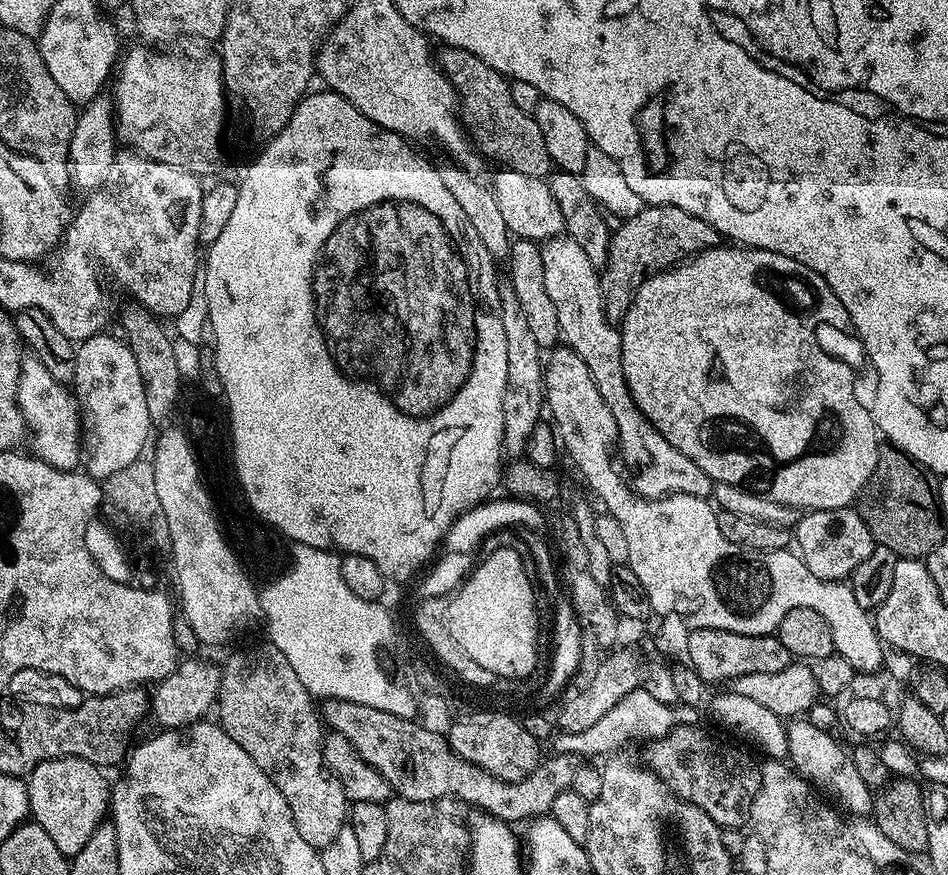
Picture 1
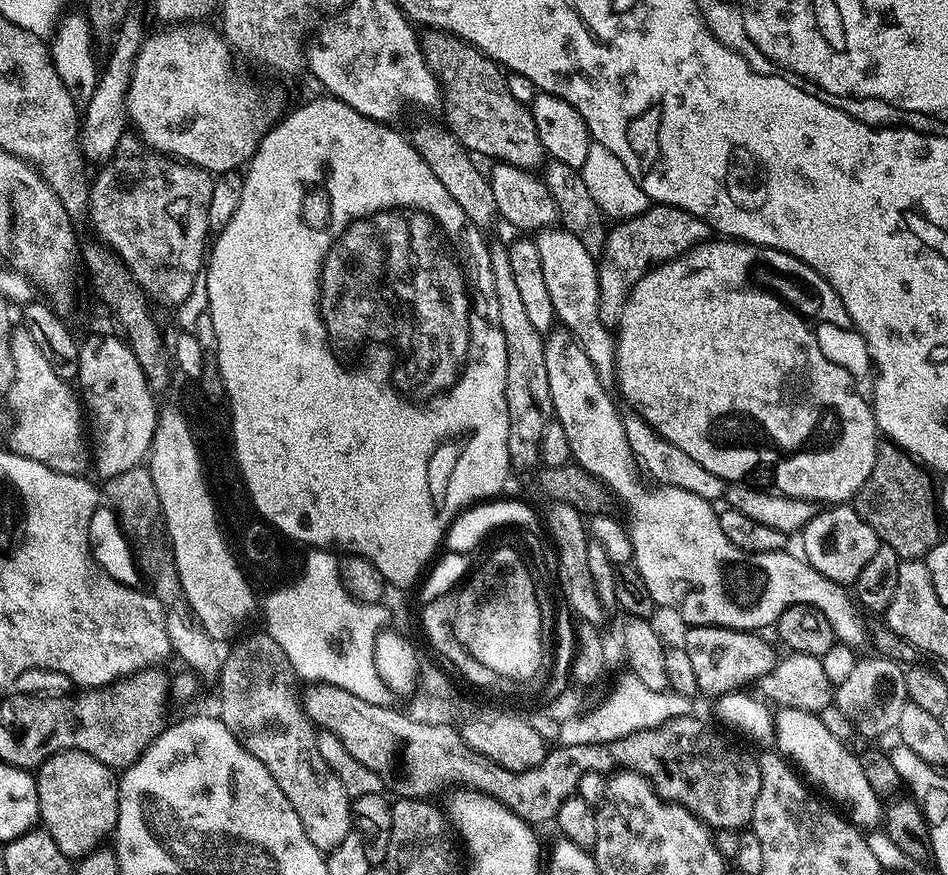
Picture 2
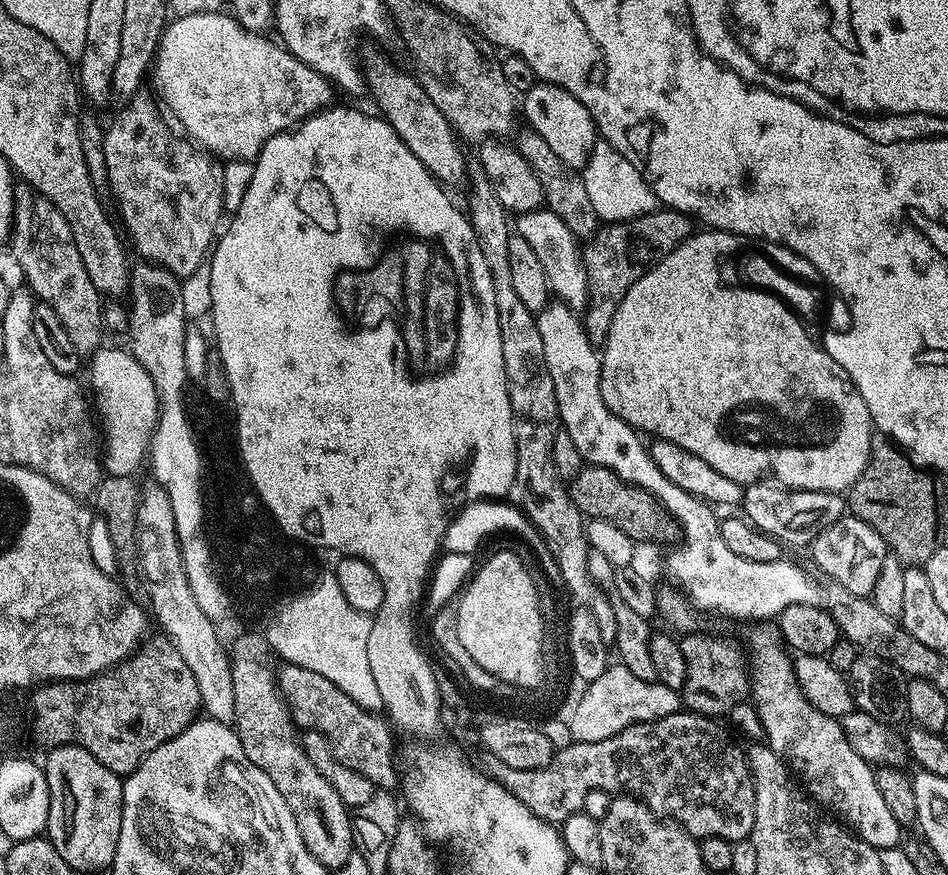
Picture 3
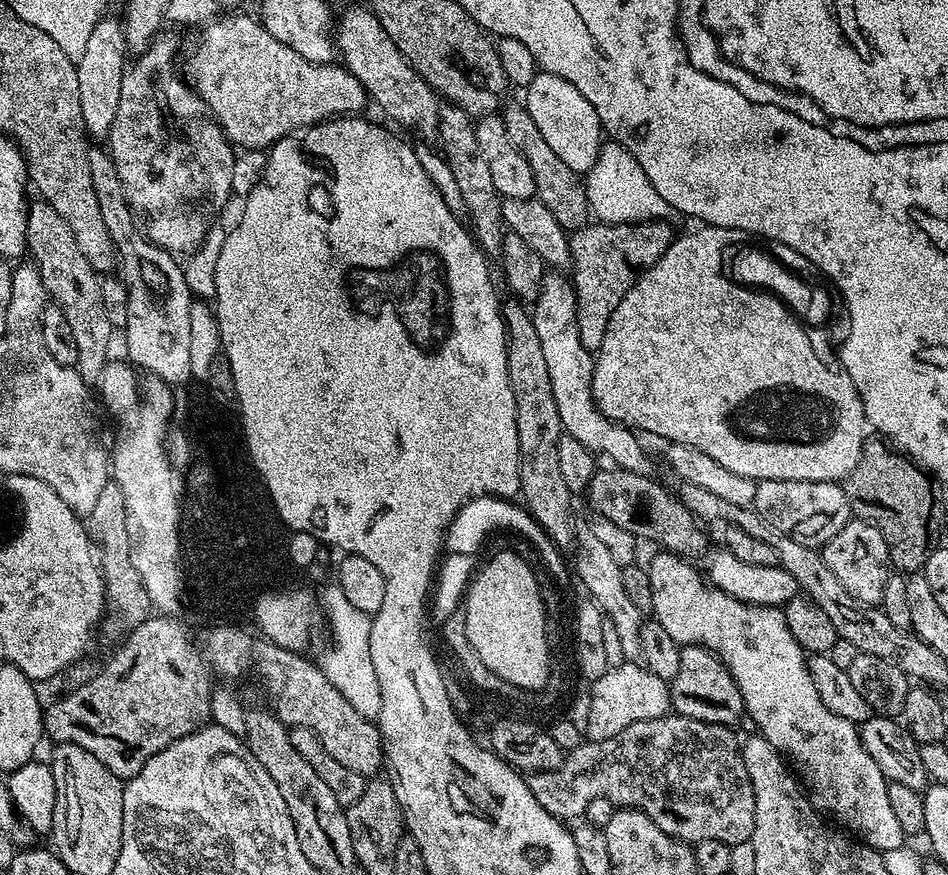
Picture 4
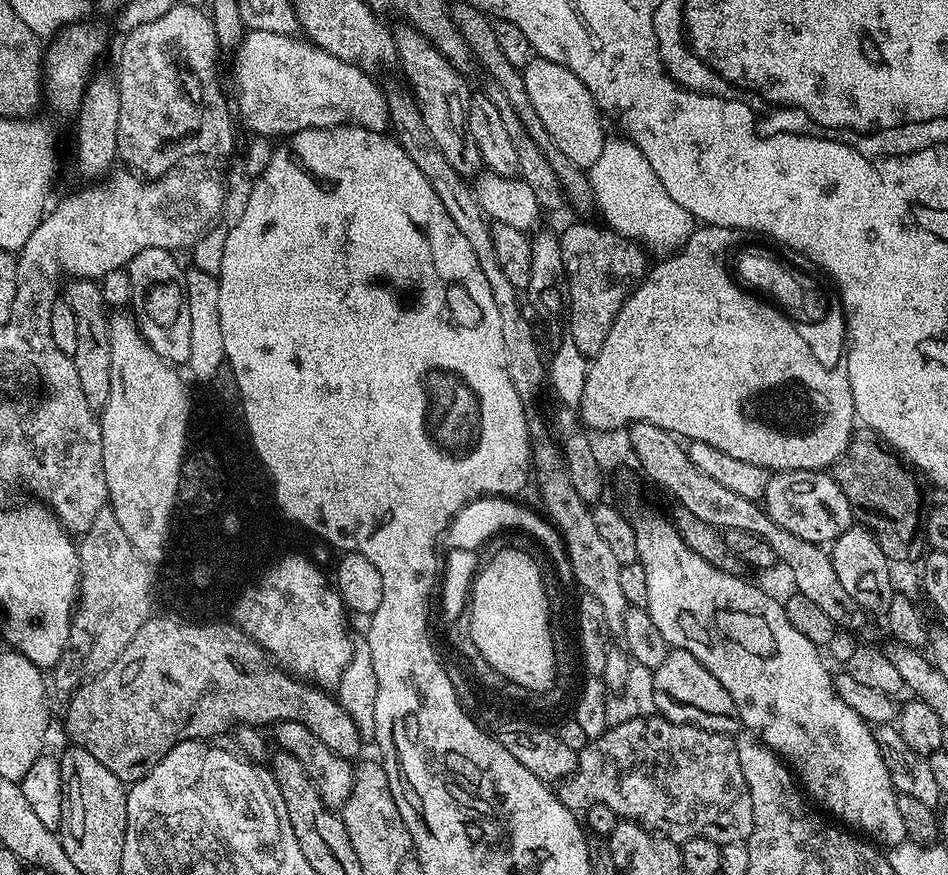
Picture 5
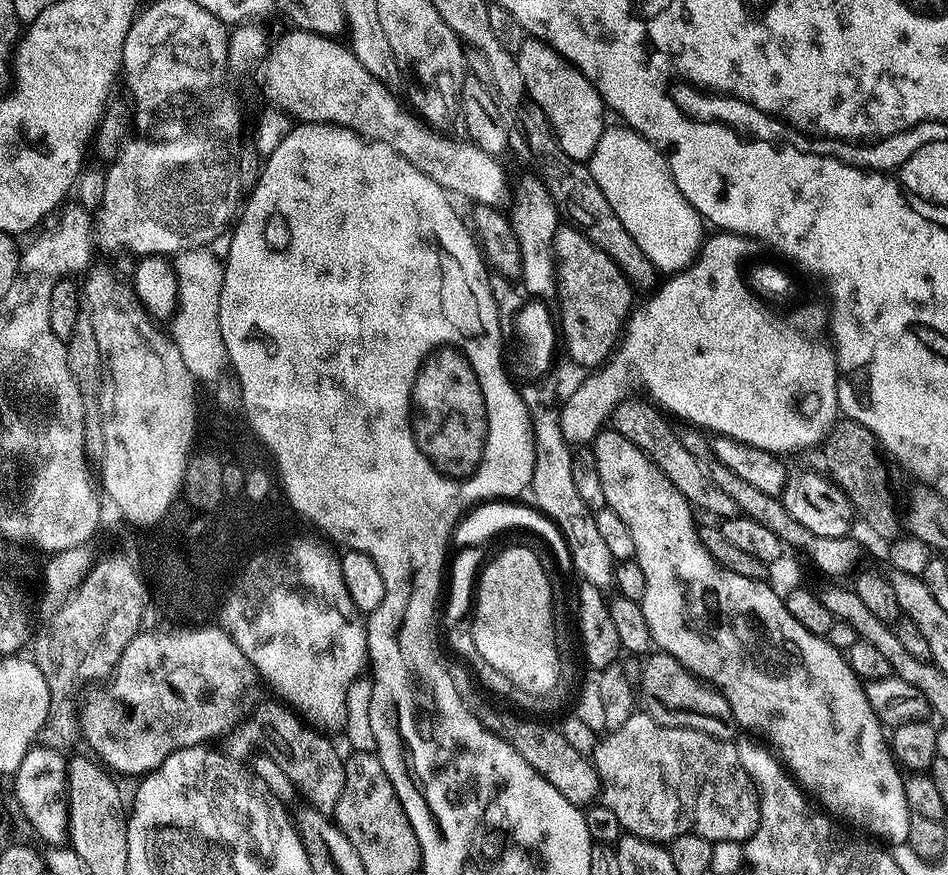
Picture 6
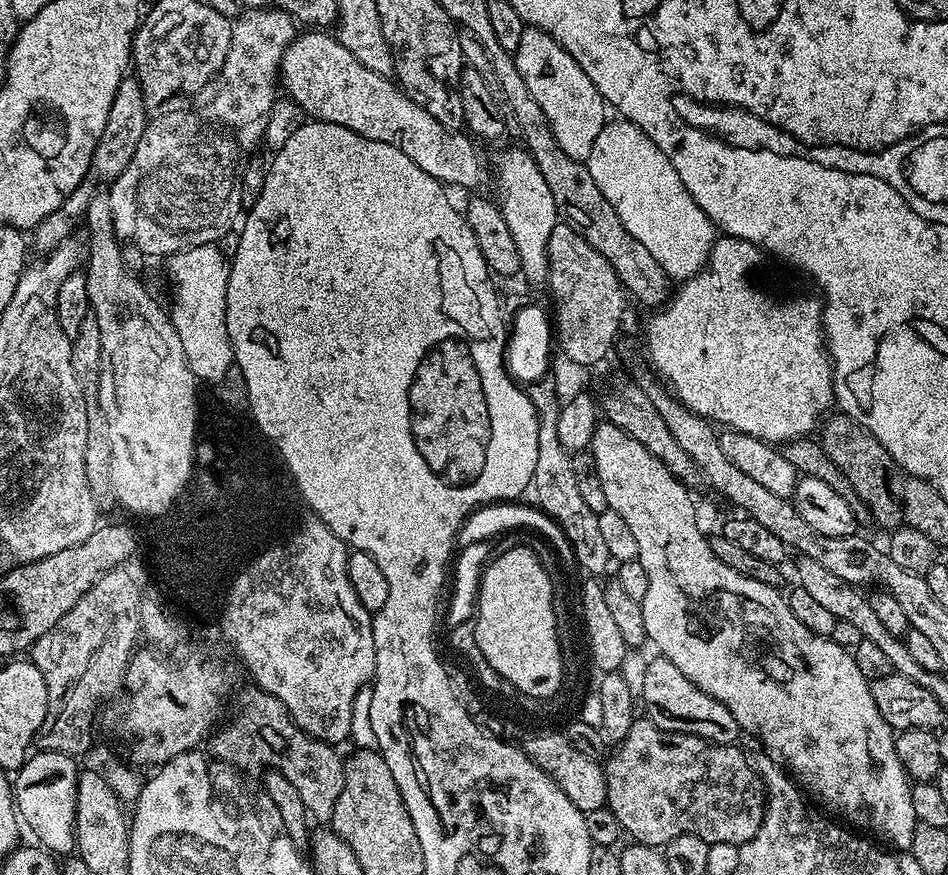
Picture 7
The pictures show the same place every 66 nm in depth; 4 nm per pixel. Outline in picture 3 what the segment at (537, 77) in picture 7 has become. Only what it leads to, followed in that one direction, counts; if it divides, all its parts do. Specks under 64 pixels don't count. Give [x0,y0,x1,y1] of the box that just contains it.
[522,82,598,169]

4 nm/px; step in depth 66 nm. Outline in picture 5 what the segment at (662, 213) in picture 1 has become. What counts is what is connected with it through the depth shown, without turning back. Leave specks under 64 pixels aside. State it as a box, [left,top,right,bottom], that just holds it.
[559,224,649,358]

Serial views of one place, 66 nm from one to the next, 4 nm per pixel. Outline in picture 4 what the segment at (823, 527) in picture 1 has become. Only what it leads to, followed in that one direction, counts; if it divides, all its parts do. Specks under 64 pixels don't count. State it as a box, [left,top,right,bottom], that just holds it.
[822,518,890,606]

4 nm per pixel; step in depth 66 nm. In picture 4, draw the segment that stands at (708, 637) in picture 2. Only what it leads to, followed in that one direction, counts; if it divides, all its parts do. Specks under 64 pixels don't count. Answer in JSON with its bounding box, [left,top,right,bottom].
[668,644,745,726]

